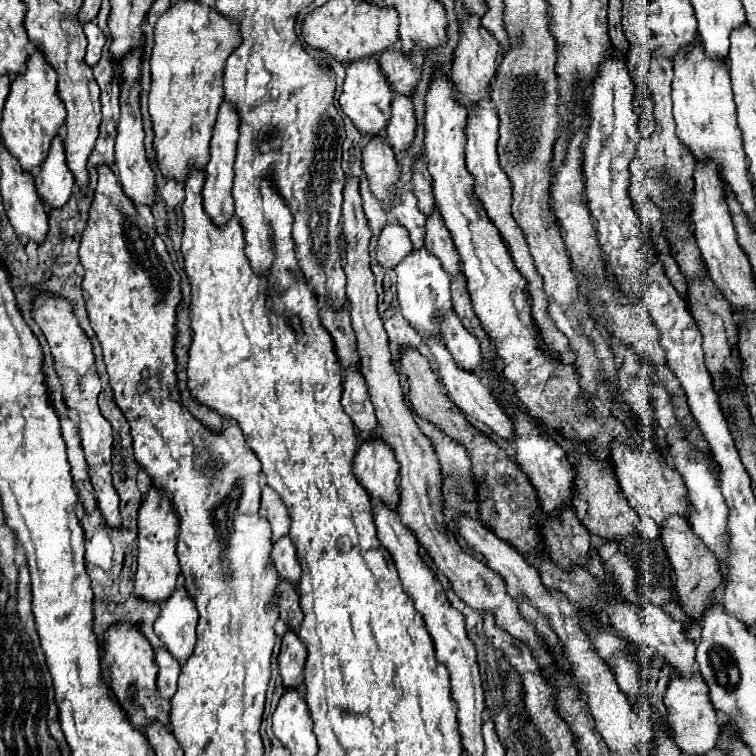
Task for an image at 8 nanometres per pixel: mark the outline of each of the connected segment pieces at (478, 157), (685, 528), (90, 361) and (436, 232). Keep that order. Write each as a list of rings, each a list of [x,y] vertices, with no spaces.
[[[491,97],[475,101],[469,107],[465,137],[467,137],[467,147],[465,147],[467,171],[475,177],[475,195],[483,203],[483,207],[487,209],[487,215],[491,217],[495,227],[499,229],[503,241],[507,243],[509,253],[511,253],[511,257],[515,261],[515,267],[527,279],[527,289],[529,289],[531,301],[533,301],[533,319],[535,319],[537,327],[541,329],[543,339],[549,343],[549,347],[553,351],[557,351],[557,353],[567,353],[569,351],[569,343],[565,343],[565,335],[561,335],[561,331],[557,331],[557,327],[553,327],[553,321],[549,319],[547,301],[545,301],[545,293],[543,293],[543,279],[541,279],[541,275],[537,275],[535,265],[533,265],[533,257],[529,255],[529,249],[527,249],[527,243],[525,243],[525,237],[523,237],[521,229],[517,227],[517,223],[515,223],[515,219],[511,215],[511,181],[509,181],[507,173],[501,169],[499,157],[497,157],[497,149],[495,149],[497,147],[497,139],[499,139],[499,115],[497,115],[497,109],[495,109]]]
[[[671,515],[665,519],[665,523],[661,523],[659,541],[667,553],[669,563],[673,565],[677,577],[675,589],[681,605],[685,607],[685,611],[689,611],[689,615],[693,615],[693,619],[699,619],[701,607],[705,607],[705,599],[709,599],[709,595],[713,595],[713,591],[721,585],[721,575],[717,575],[717,567],[713,567],[713,555],[709,555],[709,551],[705,551],[705,547],[697,543],[697,537],[693,535],[693,531],[689,531],[689,525],[681,515]]]
[[[53,295],[37,297],[37,301],[33,305],[33,319],[41,327],[41,331],[45,333],[47,343],[51,345],[55,369],[57,369],[57,375],[63,383],[65,403],[67,403],[67,407],[75,409],[79,415],[79,437],[81,437],[81,445],[85,451],[85,459],[89,463],[89,475],[91,475],[93,489],[97,493],[101,513],[111,527],[119,527],[121,525],[119,495],[111,483],[113,431],[111,431],[111,423],[101,415],[99,405],[97,405],[97,395],[101,391],[101,385],[99,385],[99,375],[95,371],[95,355],[91,349],[91,341],[87,339],[87,335],[79,327],[77,319],[71,311],[71,305],[61,297],[53,297]]]
[[[433,211],[427,217],[427,223],[425,223],[425,247],[427,247],[429,253],[439,257],[443,269],[449,275],[457,275],[461,271],[461,261],[459,261],[457,249],[453,245],[451,233],[447,231],[439,211]]]

